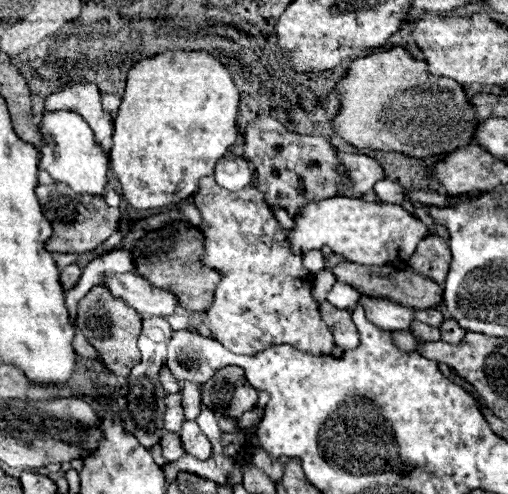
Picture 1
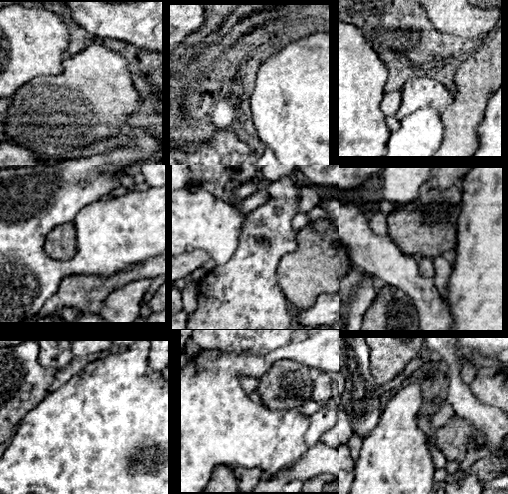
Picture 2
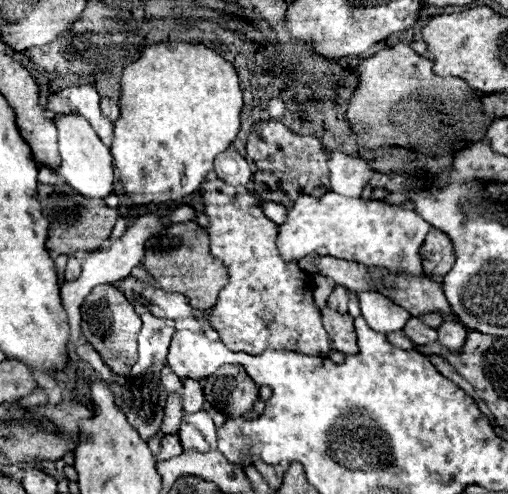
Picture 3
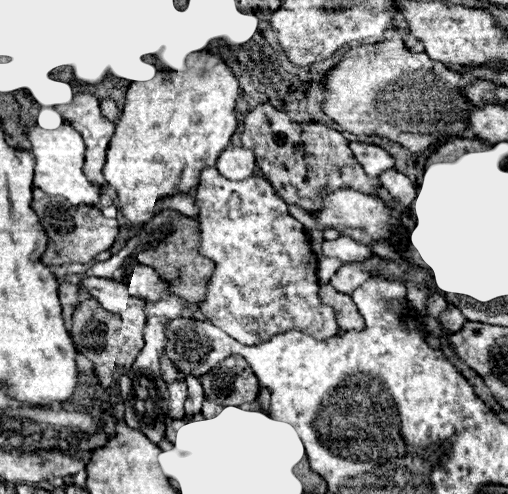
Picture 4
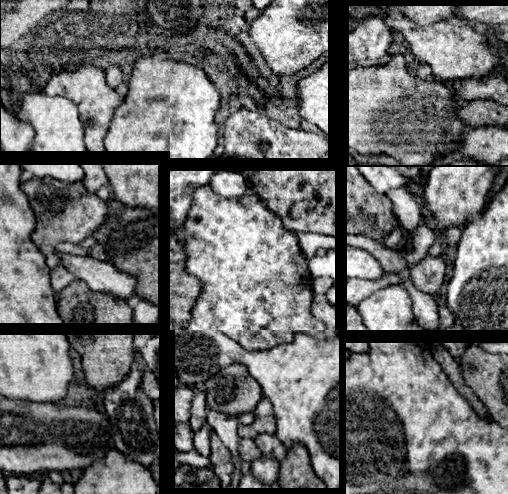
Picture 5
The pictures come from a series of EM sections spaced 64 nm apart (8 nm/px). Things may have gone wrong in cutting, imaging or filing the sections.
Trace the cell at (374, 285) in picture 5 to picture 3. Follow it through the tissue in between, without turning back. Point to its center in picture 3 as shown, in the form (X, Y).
(339, 299)

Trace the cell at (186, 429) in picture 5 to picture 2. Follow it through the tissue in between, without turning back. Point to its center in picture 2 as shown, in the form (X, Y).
(339, 456)

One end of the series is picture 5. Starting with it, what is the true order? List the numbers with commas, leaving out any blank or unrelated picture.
5, 4, 1, 3, 2

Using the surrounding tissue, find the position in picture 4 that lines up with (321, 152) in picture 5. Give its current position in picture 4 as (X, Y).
(335, 147)

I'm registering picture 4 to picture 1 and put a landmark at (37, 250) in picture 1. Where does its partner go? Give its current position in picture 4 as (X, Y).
(34, 262)

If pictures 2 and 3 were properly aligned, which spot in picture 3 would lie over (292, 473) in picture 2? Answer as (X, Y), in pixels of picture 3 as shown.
(226, 475)

